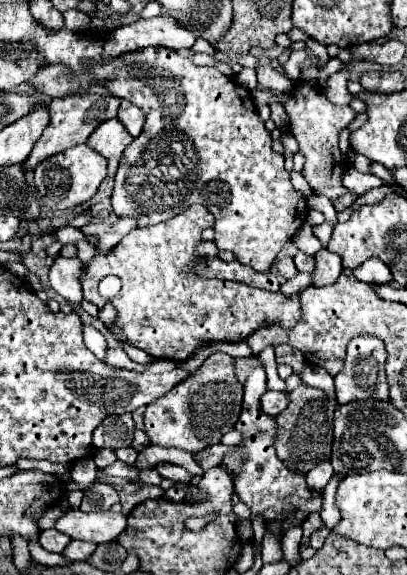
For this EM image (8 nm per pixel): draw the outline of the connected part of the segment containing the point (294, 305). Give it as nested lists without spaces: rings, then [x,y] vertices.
[[[192,205],[178,217],[172,217],[164,223],[152,225],[152,227],[142,227],[130,231],[112,251],[106,255],[96,253],[90,265],[86,267],[82,275],[82,289],[84,289],[84,299],[92,301],[98,307],[104,307],[108,301],[98,293],[98,283],[106,275],[116,275],[122,279],[122,289],[118,291],[116,297],[110,299],[110,303],[118,311],[118,325],[116,329],[110,329],[118,339],[122,335],[126,337],[128,343],[134,347],[146,351],[148,355],[156,359],[170,359],[170,361],[184,361],[190,357],[198,347],[210,341],[230,341],[238,343],[244,341],[250,333],[254,333],[260,327],[272,327],[280,325],[284,329],[290,329],[298,323],[302,317],[302,307],[300,307],[300,297],[298,295],[284,295],[280,291],[270,293],[262,291],[244,283],[234,283],[234,281],[220,281],[220,279],[202,279],[196,273],[192,273],[196,259],[200,255],[196,253],[196,245],[202,241],[202,231],[214,225],[214,215],[202,207],[202,205]]]

